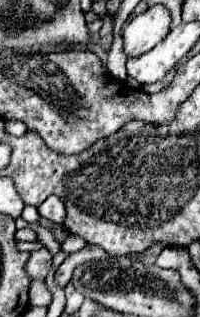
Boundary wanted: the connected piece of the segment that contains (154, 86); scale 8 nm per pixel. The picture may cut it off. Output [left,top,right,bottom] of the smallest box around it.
[140,68,177,94]

